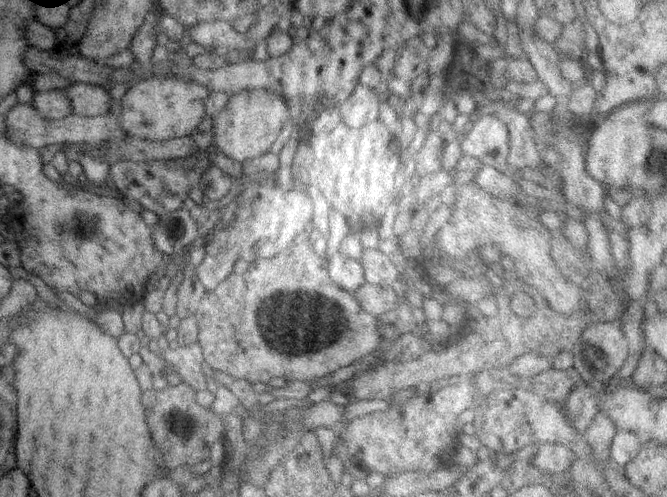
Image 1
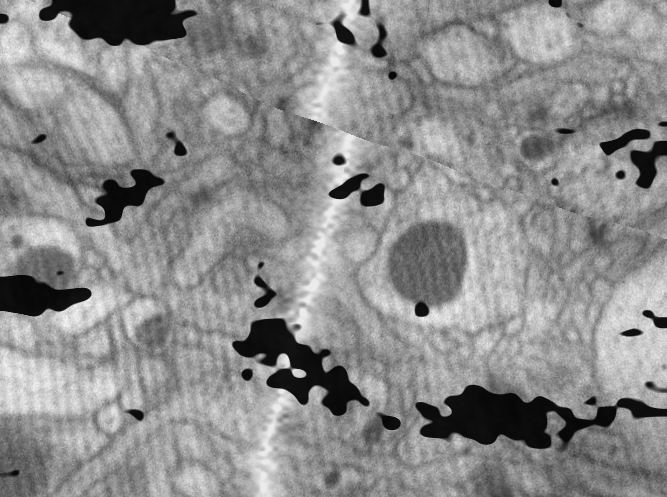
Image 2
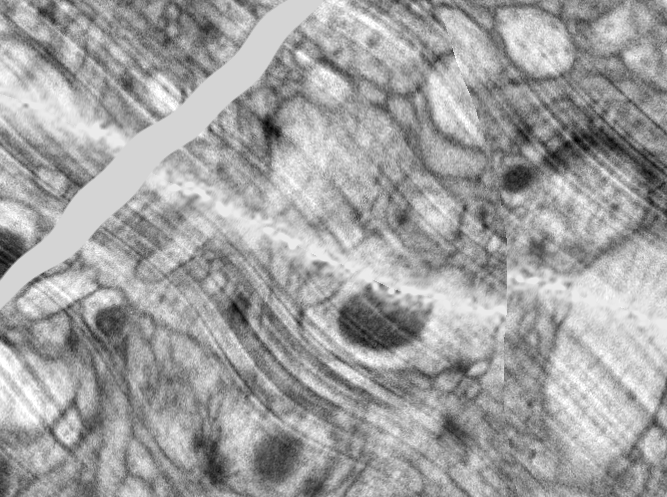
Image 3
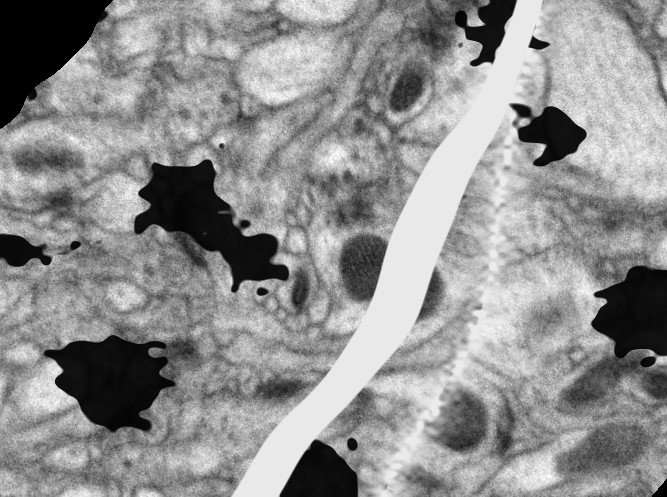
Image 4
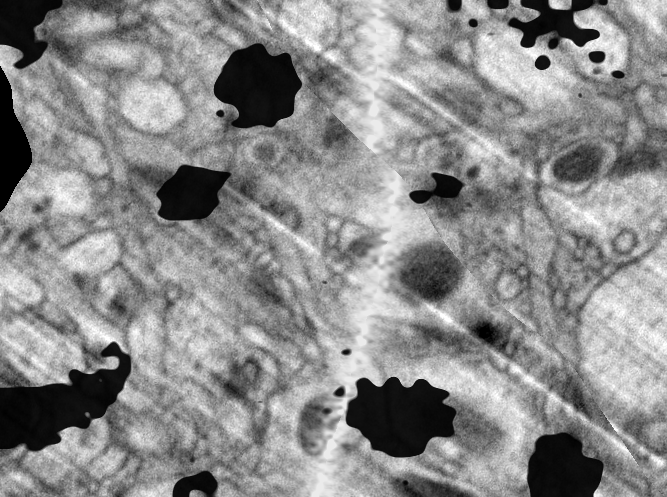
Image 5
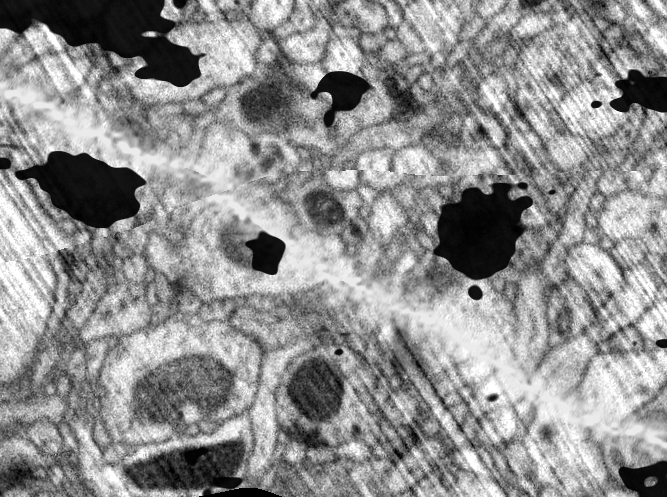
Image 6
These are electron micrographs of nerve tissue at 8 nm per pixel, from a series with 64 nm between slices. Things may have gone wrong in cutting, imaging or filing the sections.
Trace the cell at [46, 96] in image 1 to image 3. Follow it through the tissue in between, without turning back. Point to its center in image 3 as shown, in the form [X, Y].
[639, 56]

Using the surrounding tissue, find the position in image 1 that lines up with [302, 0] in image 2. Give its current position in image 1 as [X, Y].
[390, 36]

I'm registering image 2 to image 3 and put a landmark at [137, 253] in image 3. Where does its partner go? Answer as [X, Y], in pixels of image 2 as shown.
[166, 253]

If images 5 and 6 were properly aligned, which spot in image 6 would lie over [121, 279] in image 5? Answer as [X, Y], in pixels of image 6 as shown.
[563, 290]

